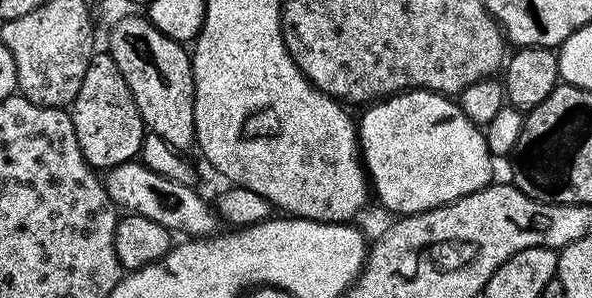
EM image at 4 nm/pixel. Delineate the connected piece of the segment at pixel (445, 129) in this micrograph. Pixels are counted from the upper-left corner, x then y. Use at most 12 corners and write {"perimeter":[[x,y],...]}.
{"perimeter":[[447,95],[359,115],[371,191],[417,215],[483,190],[494,156]]}

